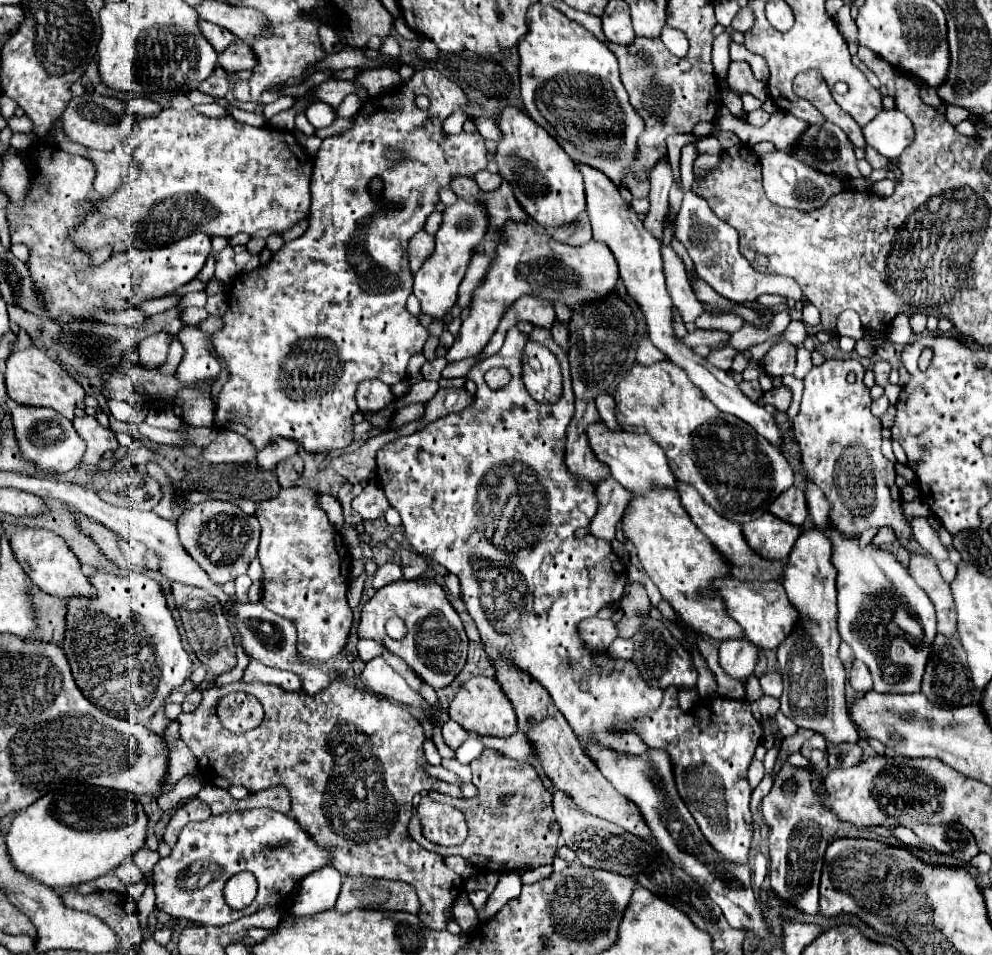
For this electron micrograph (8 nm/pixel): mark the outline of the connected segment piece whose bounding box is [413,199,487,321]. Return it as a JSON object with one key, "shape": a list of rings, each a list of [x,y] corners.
{"shape":[[[459,199],[455,205],[445,207],[443,225],[435,235],[437,239],[435,253],[423,263],[421,271],[415,273],[413,295],[421,303],[421,313],[441,321],[453,309],[453,305],[457,303],[459,283],[463,281],[467,265],[475,253],[475,247],[479,245],[485,233],[487,233],[487,217],[483,215],[479,205],[469,205]]]}

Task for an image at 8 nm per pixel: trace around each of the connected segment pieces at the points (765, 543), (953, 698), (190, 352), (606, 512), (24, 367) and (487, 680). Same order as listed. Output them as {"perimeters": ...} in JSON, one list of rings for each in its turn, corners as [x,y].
{"perimeters":[[[[769,511],[751,523],[743,523],[745,539],[755,553],[759,553],[765,559],[783,559],[783,561],[789,557],[803,529],[805,525],[787,523],[771,515]]],[[[941,633],[935,635],[935,641],[931,645],[931,653],[927,659],[925,675],[921,681],[921,693],[933,703],[935,707],[941,709],[955,709],[961,705],[971,705],[975,699],[975,685],[971,683],[971,671],[967,667],[965,651],[955,637],[945,637]]],[[[185,325],[177,333],[177,337],[185,349],[183,361],[177,367],[177,375],[185,385],[193,385],[201,379],[219,375],[221,367],[219,367],[217,359],[213,357],[215,351],[209,341],[211,333],[203,333],[195,325]]],[[[607,475],[607,479],[603,479],[597,485],[597,495],[599,495],[599,503],[601,505],[599,505],[597,517],[591,523],[591,533],[599,535],[601,539],[613,541],[613,537],[615,537],[615,525],[617,525],[617,521],[621,519],[621,515],[625,511],[627,497],[631,497],[631,495],[611,475]]],[[[27,347],[23,351],[15,351],[7,359],[7,371],[5,371],[5,383],[9,397],[19,405],[29,407],[51,407],[57,413],[65,415],[67,419],[73,419],[73,411],[77,401],[83,401],[85,391],[79,383],[75,383],[67,371],[61,367],[61,363],[49,359],[43,349],[39,347]]],[[[471,677],[451,701],[449,717],[461,723],[467,731],[479,735],[513,735],[517,731],[515,709],[507,695],[501,691],[497,679],[491,677]]]]}

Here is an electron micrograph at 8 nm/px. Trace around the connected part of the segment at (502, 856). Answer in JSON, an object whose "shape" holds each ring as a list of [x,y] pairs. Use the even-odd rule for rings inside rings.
{"shape":[[[485,749],[473,763],[473,783],[479,789],[479,795],[473,799],[451,799],[447,795],[429,793],[431,801],[457,805],[461,813],[465,813],[469,835],[465,843],[459,847],[435,845],[424,836],[419,844],[428,851],[439,855],[461,855],[477,869],[487,871],[517,871],[523,865],[551,865],[559,839],[559,825],[553,815],[551,793],[543,787],[541,777],[537,775],[533,765],[515,763],[511,759],[503,759],[499,753]]]}

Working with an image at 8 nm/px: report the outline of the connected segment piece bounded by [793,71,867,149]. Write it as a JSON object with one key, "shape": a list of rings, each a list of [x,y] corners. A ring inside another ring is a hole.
{"shape":[[[807,71],[807,73],[799,73],[793,79],[793,91],[795,95],[811,101],[823,115],[827,121],[837,123],[839,127],[843,127],[843,131],[847,131],[847,137],[853,141],[855,147],[865,147],[865,139],[863,139],[863,131],[861,127],[855,123],[855,119],[851,119],[849,113],[845,113],[841,107],[835,105],[829,87],[823,79],[823,75],[819,71]]]}

